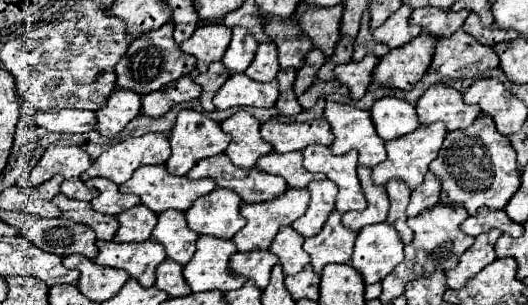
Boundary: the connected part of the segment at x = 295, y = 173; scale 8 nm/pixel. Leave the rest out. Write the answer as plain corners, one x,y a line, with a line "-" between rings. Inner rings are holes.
299,151
285,153
285,155
269,153
269,155
261,157
255,167
263,173
283,177
287,181
287,187
291,187
291,189
305,189
309,183
325,179
325,175
321,175
321,173
309,173
303,169
303,155

